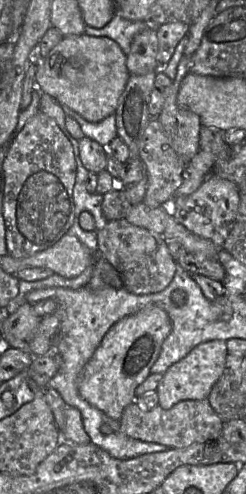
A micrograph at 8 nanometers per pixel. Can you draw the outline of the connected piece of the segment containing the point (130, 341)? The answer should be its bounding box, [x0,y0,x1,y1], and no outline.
[78,306,171,421]

